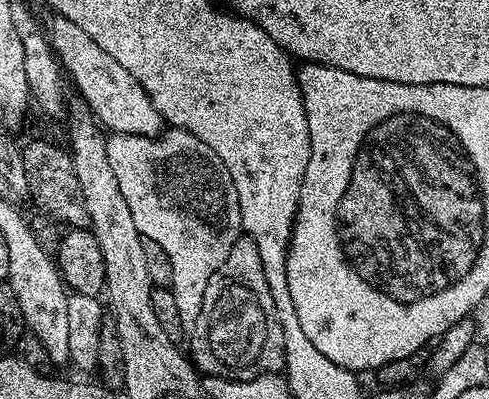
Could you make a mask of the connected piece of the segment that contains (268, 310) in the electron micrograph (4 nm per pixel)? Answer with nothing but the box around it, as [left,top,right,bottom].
[187,236,286,380]

